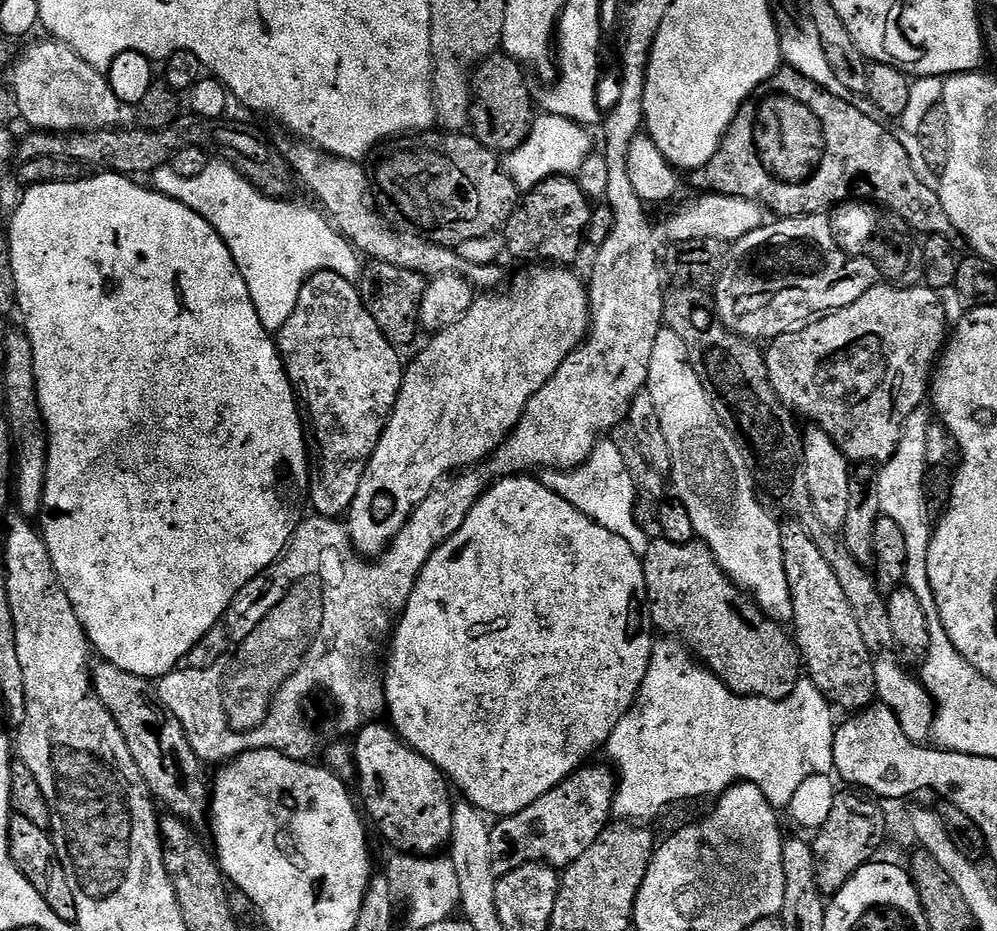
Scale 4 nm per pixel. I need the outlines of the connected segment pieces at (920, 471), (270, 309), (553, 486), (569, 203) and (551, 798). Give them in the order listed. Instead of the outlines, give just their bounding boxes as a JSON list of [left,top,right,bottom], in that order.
[[878,406,938,621],[150,162,361,334],[542,438,650,558],[502,176,593,266],[490,766,617,877]]

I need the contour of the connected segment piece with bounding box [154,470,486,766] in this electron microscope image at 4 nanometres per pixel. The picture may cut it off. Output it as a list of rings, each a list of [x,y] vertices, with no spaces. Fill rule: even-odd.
[[[461,470],[447,482],[433,488],[432,493],[420,503],[420,507],[414,509],[412,517],[402,526],[402,530],[393,538],[391,544],[372,559],[365,558],[356,551],[356,547],[352,545],[352,540],[348,537],[347,527],[339,519],[312,514],[296,524],[296,533],[293,534],[292,541],[285,548],[283,556],[273,562],[260,576],[256,576],[250,581],[228,607],[226,627],[229,646],[226,654],[222,654],[222,658],[218,658],[218,662],[214,662],[214,666],[210,666],[204,672],[187,674],[188,676],[180,676],[179,671],[167,672],[164,676],[159,677],[158,683],[155,685],[154,692],[159,703],[163,704],[174,718],[178,718],[178,722],[182,722],[182,730],[200,761],[207,762],[209,765],[212,763],[216,764],[215,766],[220,766],[229,760],[235,760],[244,752],[253,752],[254,750],[274,750],[295,760],[311,761],[315,757],[312,755],[316,752],[316,732],[312,729],[311,722],[304,717],[304,703],[311,698],[312,692],[318,691],[319,688],[336,703],[336,712],[340,715],[340,724],[349,734],[355,733],[366,724],[373,723],[379,717],[376,715],[385,711],[382,653],[393,635],[400,615],[404,613],[410,602],[410,594],[418,582],[420,571],[426,566],[428,559],[432,557],[433,550],[439,544],[445,544],[458,531],[462,522],[466,522],[470,510],[484,495],[486,491],[484,476],[476,471],[480,470]]]

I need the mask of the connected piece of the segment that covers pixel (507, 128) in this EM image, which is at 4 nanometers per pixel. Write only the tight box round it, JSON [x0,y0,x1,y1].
[470,54,533,154]

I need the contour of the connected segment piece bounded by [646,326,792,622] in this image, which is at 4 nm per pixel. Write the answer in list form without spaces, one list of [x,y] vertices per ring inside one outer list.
[[[661,327],[658,338],[654,338],[654,354],[650,354],[646,391],[654,402],[656,417],[666,438],[666,456],[670,464],[672,460],[670,488],[676,491],[673,492],[675,499],[686,506],[686,514],[690,514],[690,522],[696,531],[695,539],[712,551],[712,557],[722,571],[741,592],[751,597],[769,620],[791,621],[792,599],[790,582],[786,582],[786,562],[782,558],[781,521],[762,506],[760,497],[756,495],[756,481],[752,478],[748,461],[744,459],[730,430],[726,430],[718,414],[714,414],[714,406],[710,406],[710,398],[706,398],[706,390],[702,390],[702,382],[698,382],[698,374],[694,374],[692,364],[688,361],[686,342],[682,342],[682,338],[678,338],[678,334],[674,334],[670,327]]]

